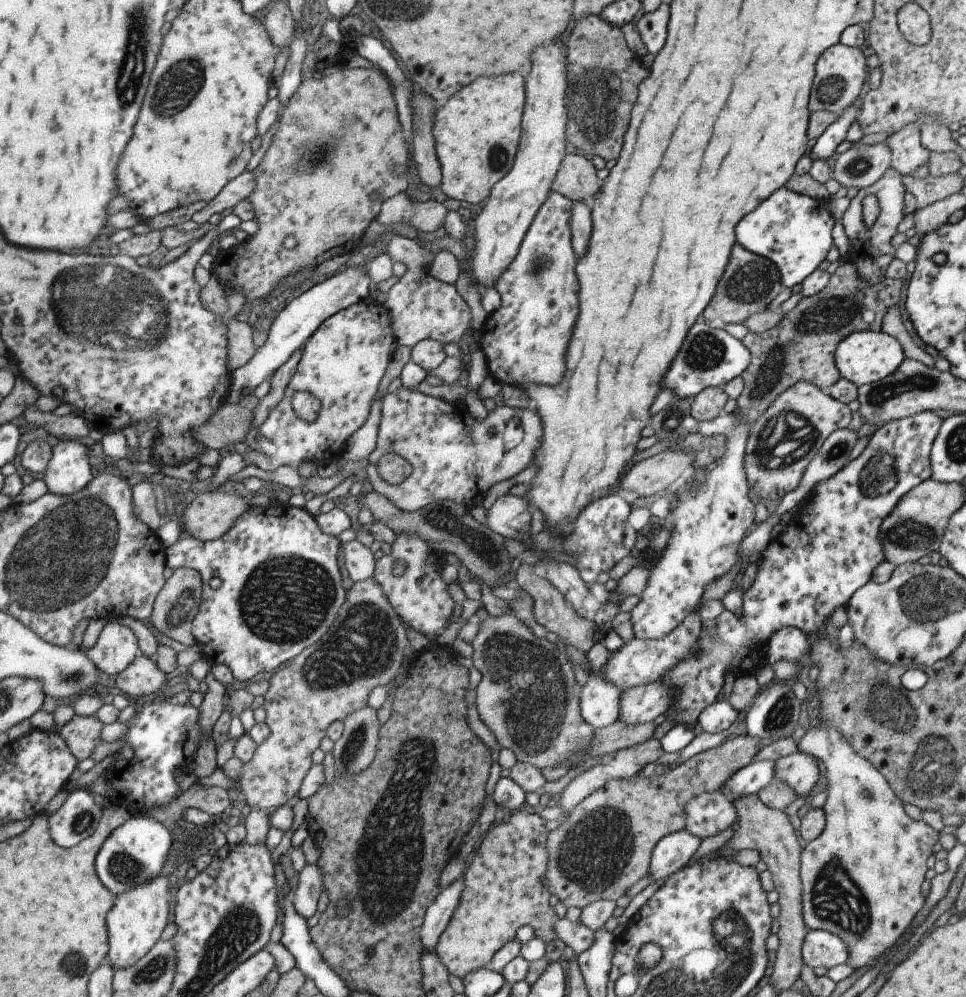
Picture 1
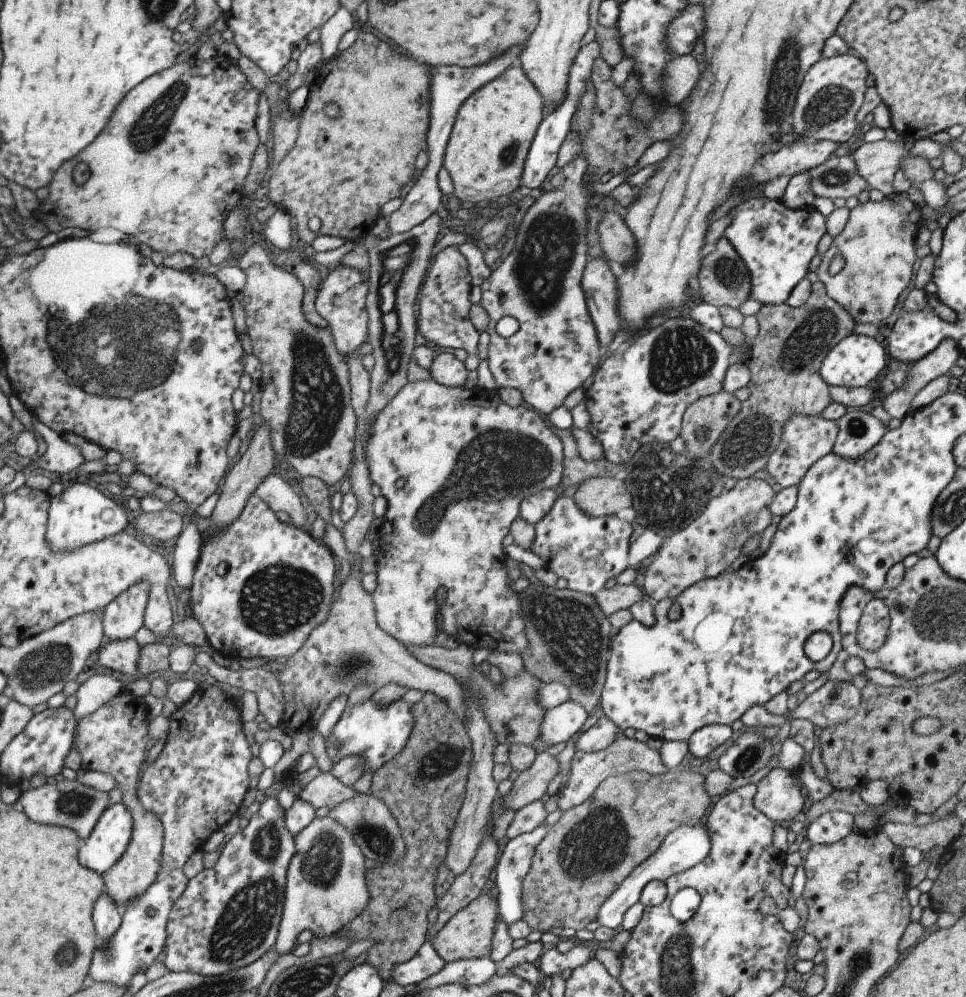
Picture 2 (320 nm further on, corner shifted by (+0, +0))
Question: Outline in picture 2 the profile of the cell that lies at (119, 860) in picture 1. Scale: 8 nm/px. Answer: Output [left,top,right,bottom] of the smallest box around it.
[79,803,132,874]

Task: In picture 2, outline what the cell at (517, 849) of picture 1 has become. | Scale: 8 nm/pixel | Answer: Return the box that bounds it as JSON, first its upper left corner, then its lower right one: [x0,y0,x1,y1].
[430,891,497,963]

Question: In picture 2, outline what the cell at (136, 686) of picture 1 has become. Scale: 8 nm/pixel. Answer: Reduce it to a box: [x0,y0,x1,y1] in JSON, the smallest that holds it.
[97,637,140,674]

